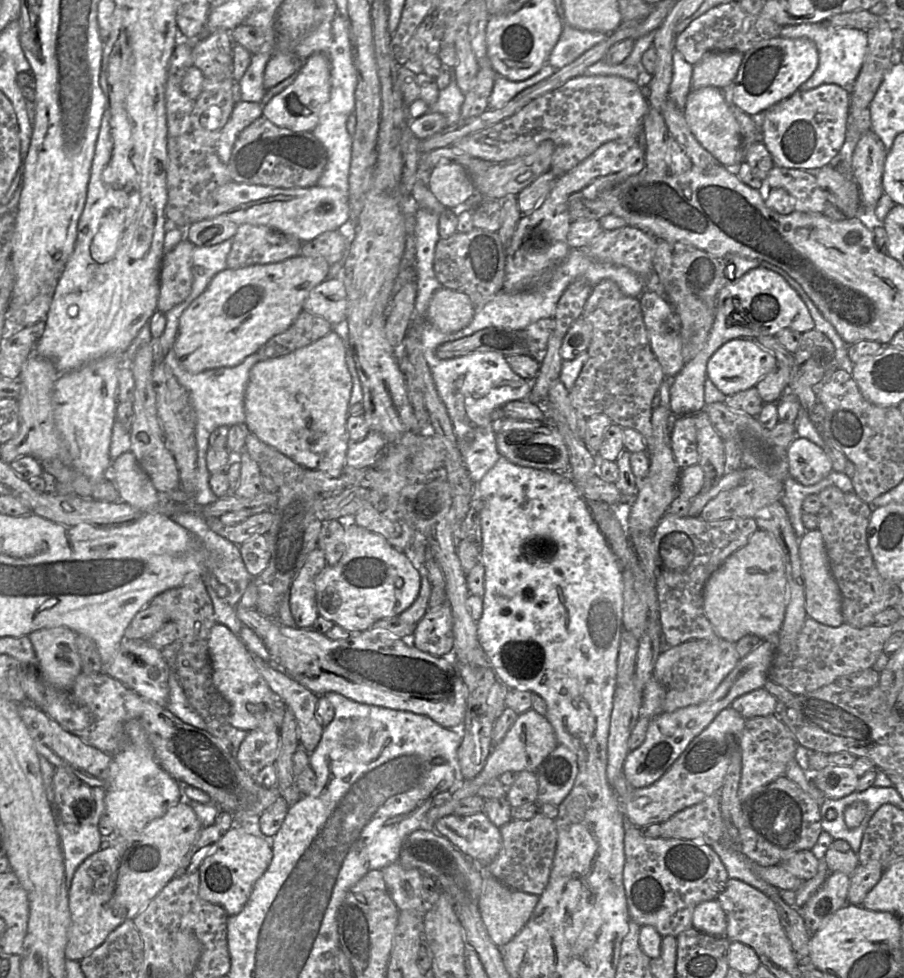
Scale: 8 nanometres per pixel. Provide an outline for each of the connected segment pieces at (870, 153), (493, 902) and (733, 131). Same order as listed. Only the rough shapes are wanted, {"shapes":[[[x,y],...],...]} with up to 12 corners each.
{"shapes":[[[873,130],[857,141],[851,175],[864,212],[884,194],[887,151]],[[485,875],[478,909],[504,947],[525,926],[537,895]],[[692,89],[683,113],[721,165],[743,161],[739,124],[723,91]]]}

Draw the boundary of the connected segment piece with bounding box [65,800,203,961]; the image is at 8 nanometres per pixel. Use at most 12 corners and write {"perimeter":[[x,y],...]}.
{"perimeter":[[181,800],[86,858],[69,886],[80,961],[176,875],[202,829]]}

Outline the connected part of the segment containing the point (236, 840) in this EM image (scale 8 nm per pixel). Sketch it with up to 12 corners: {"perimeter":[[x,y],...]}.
{"perimeter":[[237,823],[203,859],[199,896],[240,913],[273,858]]}

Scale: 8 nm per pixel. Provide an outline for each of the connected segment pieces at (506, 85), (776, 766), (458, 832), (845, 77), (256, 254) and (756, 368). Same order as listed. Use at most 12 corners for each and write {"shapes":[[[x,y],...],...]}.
{"shapes":[[[546,64],[520,82],[498,76],[488,107],[503,108],[519,93],[557,70]],[[778,715],[745,719],[742,803],[785,776],[798,742]],[[484,812],[444,816],[433,830],[481,868],[502,846]],[[828,22],[785,26],[815,42],[819,64],[799,90],[850,89],[868,50],[865,31]],[[241,224],[227,269],[282,262],[302,243],[269,226]],[[736,338],[708,360],[726,396],[755,387],[777,365],[755,339]]]}

